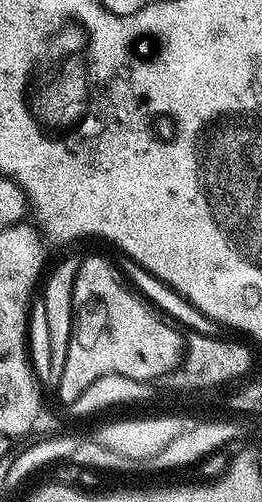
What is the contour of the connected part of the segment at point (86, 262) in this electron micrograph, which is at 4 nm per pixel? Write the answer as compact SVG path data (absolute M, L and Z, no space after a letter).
M85 256L75 274L73 286L73 330L67 346L66 365L63 366L62 382L55 389L55 395L65 406L70 406L96 379L104 375L123 375L131 379L156 380L165 375L171 366L178 361L179 353L176 336L168 329L161 329L152 320L149 312L141 308L141 304L133 304L121 288L117 288L117 280L113 280L113 272L109 272L109 258L102 256Z

